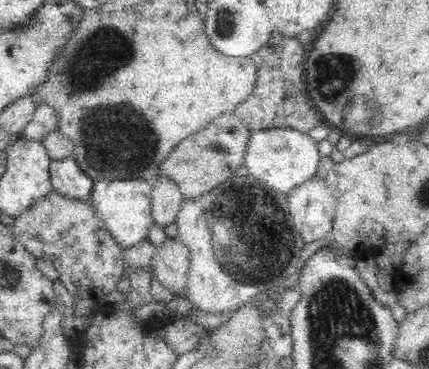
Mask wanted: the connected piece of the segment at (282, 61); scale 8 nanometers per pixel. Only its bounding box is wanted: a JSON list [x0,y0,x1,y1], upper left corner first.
[236,32,322,132]

